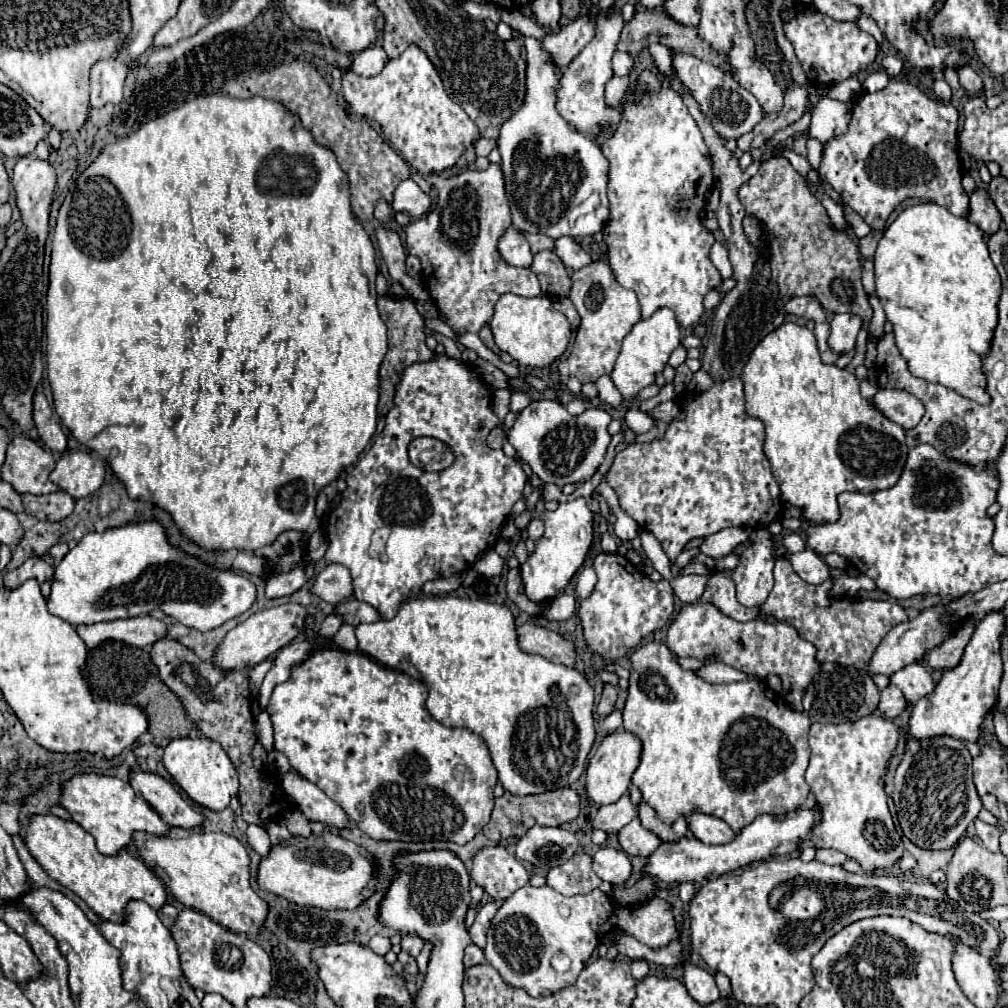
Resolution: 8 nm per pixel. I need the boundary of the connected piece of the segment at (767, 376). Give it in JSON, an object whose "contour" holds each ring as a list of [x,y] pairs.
{"contour":[[[783,324],[767,334],[751,352],[741,376],[747,394],[747,414],[765,424],[765,456],[771,462],[773,478],[777,478],[781,500],[799,508],[811,524],[837,522],[837,494],[845,490],[877,492],[893,488],[907,460],[905,430],[887,420],[875,406],[861,398],[855,374],[835,364],[823,364],[817,350],[815,334],[797,324]]]}

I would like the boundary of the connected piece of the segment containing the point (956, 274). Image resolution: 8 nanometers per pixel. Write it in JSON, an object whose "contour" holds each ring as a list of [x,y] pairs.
{"contour":[[[931,202],[905,208],[879,240],[875,252],[875,292],[885,308],[887,320],[893,324],[895,344],[913,376],[943,384],[979,404],[991,402],[985,390],[987,378],[983,374],[983,360],[989,356],[999,318],[997,302],[1001,296],[1001,278],[989,258],[985,234],[979,226]]]}

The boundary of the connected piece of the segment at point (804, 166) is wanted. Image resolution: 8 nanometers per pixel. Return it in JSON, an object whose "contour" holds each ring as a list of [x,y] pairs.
{"contour":[[[785,150],[785,152],[783,152],[783,156],[785,156],[785,158],[789,158],[789,162],[793,164],[793,168],[795,168],[801,176],[807,176],[807,172],[811,170],[811,164],[807,162],[807,158],[803,158],[803,156],[795,154],[793,150]]]}

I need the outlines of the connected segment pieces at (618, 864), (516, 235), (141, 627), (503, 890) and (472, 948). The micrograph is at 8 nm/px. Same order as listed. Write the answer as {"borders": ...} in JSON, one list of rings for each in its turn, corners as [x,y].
{"borders":[[[[599,848],[593,856],[593,872],[609,884],[623,884],[631,876],[629,856],[623,850]]],[[[513,226],[501,236],[499,252],[507,264],[517,266],[517,268],[529,268],[533,262],[533,254],[529,250],[525,236]]],[[[149,614],[113,622],[99,622],[91,626],[77,626],[75,628],[79,638],[85,642],[87,648],[97,646],[103,640],[121,640],[125,644],[143,648],[151,646],[155,640],[165,636],[165,624]]],[[[499,844],[485,846],[475,852],[471,860],[471,878],[499,902],[529,884],[529,872],[523,862]]],[[[469,944],[469,946],[465,948],[465,968],[475,966],[475,964],[483,964],[483,962],[485,962],[483,950],[481,950],[477,944]]]]}

